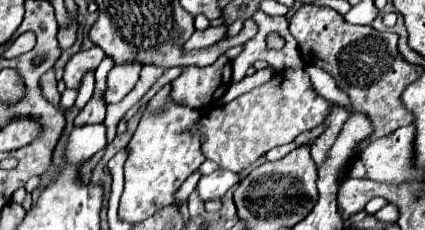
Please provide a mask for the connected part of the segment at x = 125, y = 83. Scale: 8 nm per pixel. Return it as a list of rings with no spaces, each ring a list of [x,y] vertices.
[[[126,60],[124,64],[116,64],[106,78],[106,104],[120,102],[138,82],[142,72],[142,64],[136,60]]]

